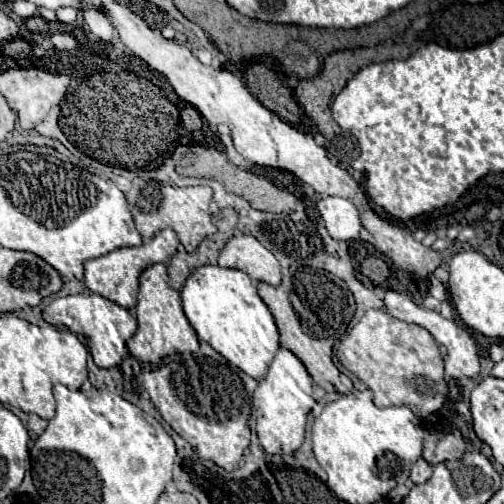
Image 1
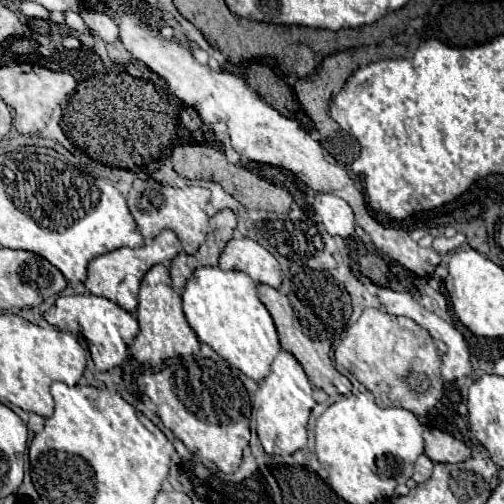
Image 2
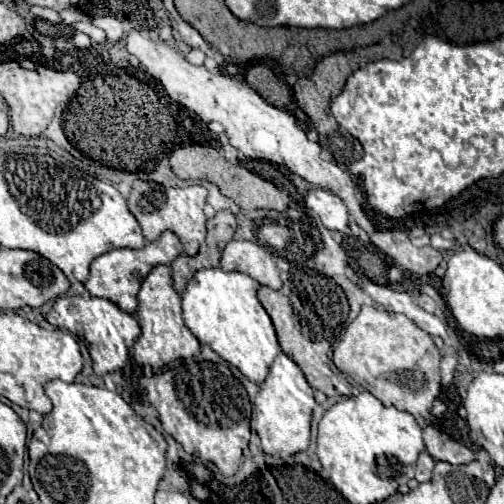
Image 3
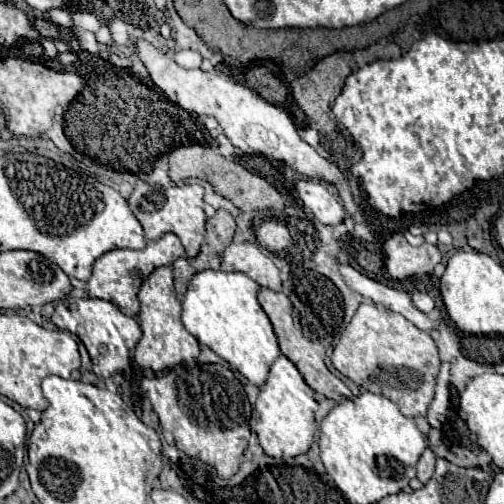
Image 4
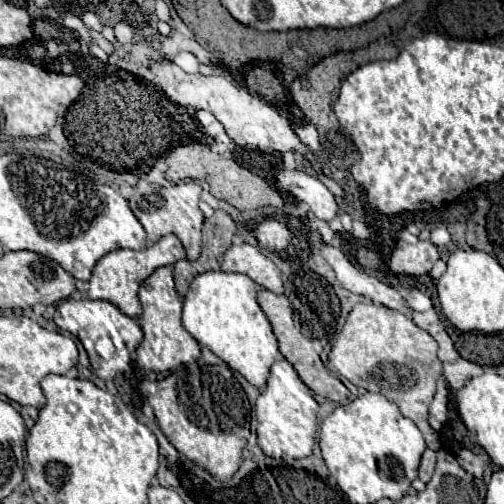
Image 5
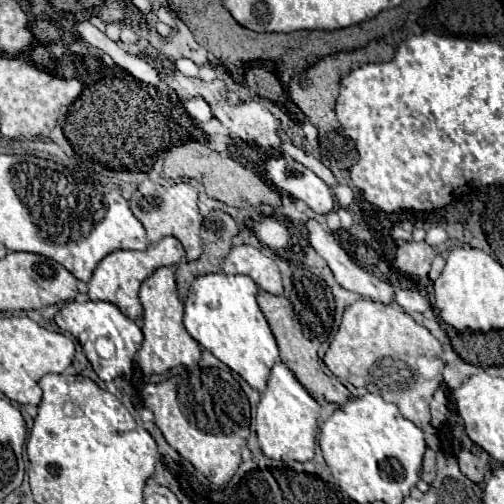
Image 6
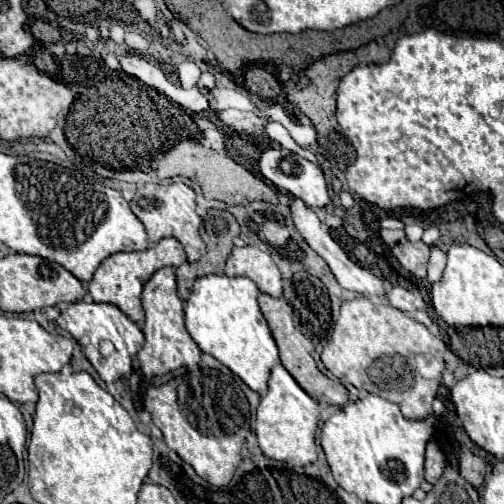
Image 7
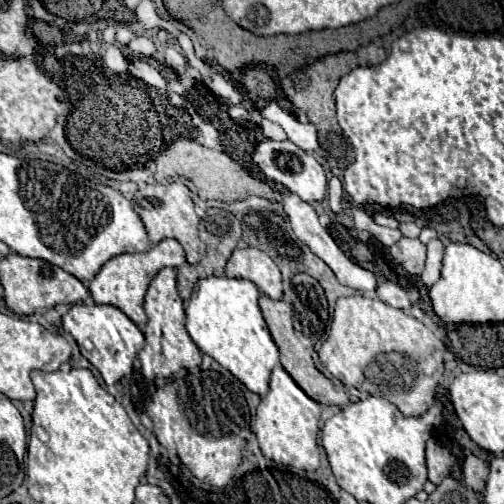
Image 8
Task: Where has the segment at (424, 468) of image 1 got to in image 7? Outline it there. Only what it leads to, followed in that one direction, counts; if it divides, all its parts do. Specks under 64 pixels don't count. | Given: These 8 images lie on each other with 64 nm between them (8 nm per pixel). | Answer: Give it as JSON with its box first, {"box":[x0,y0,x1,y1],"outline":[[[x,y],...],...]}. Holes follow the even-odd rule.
{"box":[426,442,446,484],"outline":[[[430,442],[426,446],[426,480],[430,484],[436,484],[444,472],[444,466],[446,466],[444,454],[440,452],[440,448],[434,442]]]}

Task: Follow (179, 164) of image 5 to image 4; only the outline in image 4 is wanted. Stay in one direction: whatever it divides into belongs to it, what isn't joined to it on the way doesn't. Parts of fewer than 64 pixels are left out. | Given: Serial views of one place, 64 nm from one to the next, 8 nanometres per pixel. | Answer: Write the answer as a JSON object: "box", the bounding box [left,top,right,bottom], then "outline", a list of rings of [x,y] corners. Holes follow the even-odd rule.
{"box":[166,144,284,210],"outline":[[[200,144],[179,146],[166,155],[169,165],[168,174],[174,185],[183,186],[192,181],[208,180],[206,182],[212,184],[216,194],[228,198],[240,210],[260,210],[260,208],[284,210],[284,198],[272,184],[268,184],[264,178],[248,172],[238,162],[226,160],[222,154],[218,154],[216,150],[212,150],[208,146],[200,146]]]}

